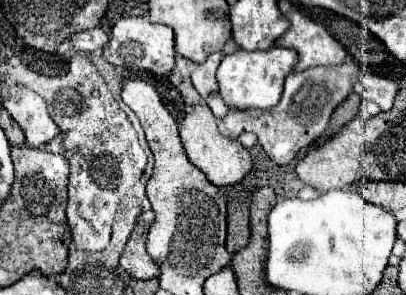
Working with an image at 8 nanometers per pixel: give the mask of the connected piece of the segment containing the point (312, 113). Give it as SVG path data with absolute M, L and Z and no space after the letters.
M346 57L342 65L334 67L312 67L302 73L292 71L286 77L282 99L272 109L246 109L236 111L230 109L230 113L222 119L218 119L218 129L224 137L238 139L242 131L252 131L258 135L258 143L268 153L268 157L276 165L288 165L300 149L312 145L328 127L332 111L352 93L352 75L360 67Z

